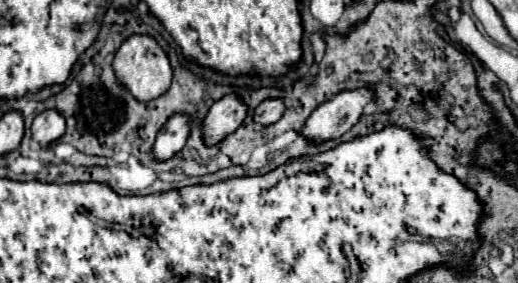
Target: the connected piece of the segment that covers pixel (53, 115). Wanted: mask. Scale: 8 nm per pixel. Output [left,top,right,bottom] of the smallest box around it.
[31,109,65,145]

